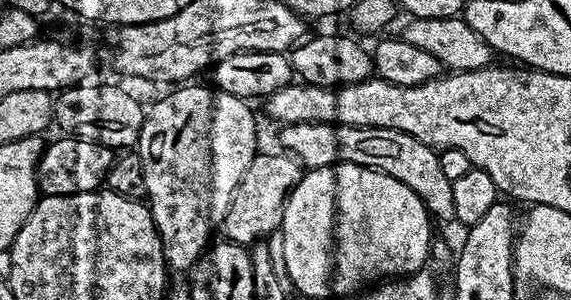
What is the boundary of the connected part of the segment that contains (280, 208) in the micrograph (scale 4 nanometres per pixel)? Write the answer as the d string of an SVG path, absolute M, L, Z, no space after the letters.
M261 151L251 159L250 166L244 171L219 228L221 233L225 232L224 240L248 247L254 241L268 238L269 234L280 230L285 203L289 199L290 191L301 181L303 166L296 157L284 151L276 152Z

